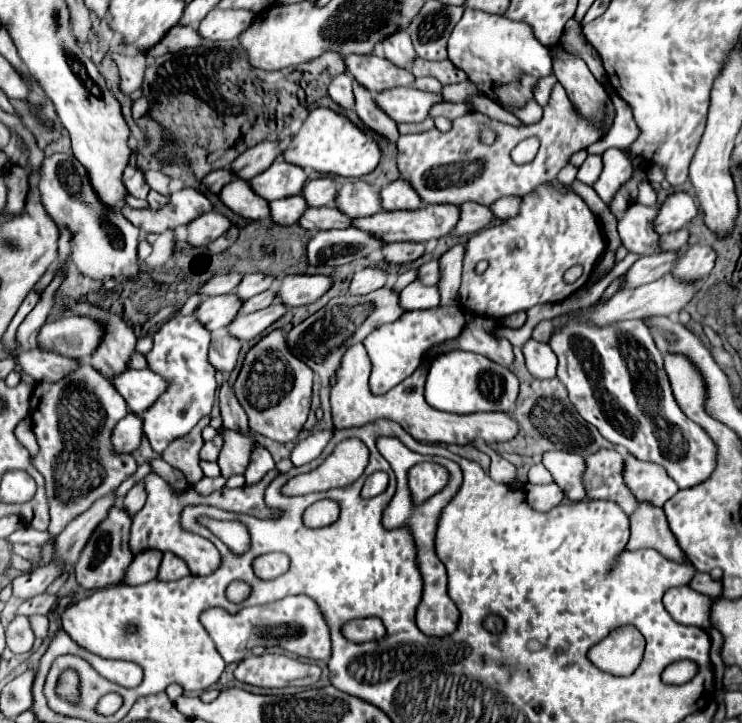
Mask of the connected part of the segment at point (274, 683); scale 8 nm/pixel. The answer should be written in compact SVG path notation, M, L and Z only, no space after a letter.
M263 653L259 657L245 657L237 669L235 679L257 687L285 687L295 681L297 685L315 685L321 677L321 669L313 663L301 663L281 653Z

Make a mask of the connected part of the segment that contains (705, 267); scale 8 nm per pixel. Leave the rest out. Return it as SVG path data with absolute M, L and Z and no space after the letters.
M691 245L689 249L681 251L671 275L683 283L697 285L709 277L711 269L715 267L715 251L707 245Z

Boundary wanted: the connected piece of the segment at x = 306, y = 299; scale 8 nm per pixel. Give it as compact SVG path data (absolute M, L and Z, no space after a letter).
M289 275L279 289L279 299L289 307L309 305L321 299L333 283L329 275Z

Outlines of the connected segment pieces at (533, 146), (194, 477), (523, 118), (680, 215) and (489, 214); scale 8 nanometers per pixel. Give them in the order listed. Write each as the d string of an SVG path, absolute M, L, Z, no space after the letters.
M538 140L522 141L511 152L511 158L519 165L528 163L534 159L539 146Z
M205 416L193 431L189 431L185 437L173 441L163 453L161 459L167 461L171 467L179 469L185 479L189 481L189 485L195 485L197 481L201 481L205 475L199 467L199 449L203 447L203 439L201 439L201 431L205 425L209 425L210 416Z
M529 99L523 107L513 108L507 106L505 109L516 116L523 124L537 123L543 116L543 107L535 99Z
M687 191L673 193L665 199L665 203L659 209L659 215L655 219L655 231L661 235L679 231L681 227L689 225L699 213L701 209L697 201Z
M467 201L461 205L461 219L455 227L455 235L471 235L481 229L485 229L489 223L493 223L493 211L489 205L477 205L475 201Z

